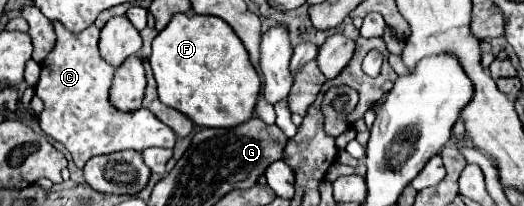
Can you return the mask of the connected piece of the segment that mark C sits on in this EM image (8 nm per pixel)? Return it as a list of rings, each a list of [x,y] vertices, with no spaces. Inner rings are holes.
[[[53,21],[57,45],[41,61],[41,75],[35,85],[35,95],[45,103],[39,115],[41,129],[65,145],[77,167],[83,167],[91,157],[115,153],[123,149],[145,151],[149,147],[173,147],[177,135],[167,125],[161,125],[149,109],[137,109],[135,113],[121,113],[109,103],[109,87],[113,79],[113,67],[99,55],[97,41],[99,29],[91,25],[77,37],[63,31],[59,21]]]

